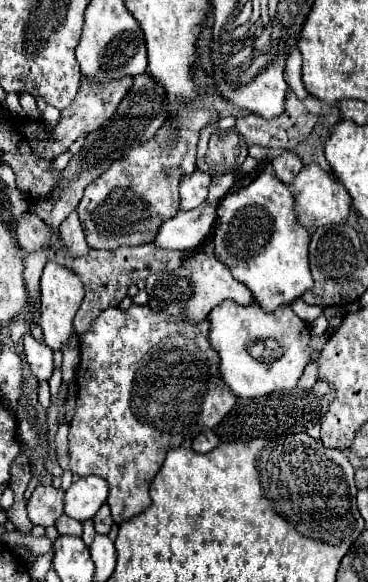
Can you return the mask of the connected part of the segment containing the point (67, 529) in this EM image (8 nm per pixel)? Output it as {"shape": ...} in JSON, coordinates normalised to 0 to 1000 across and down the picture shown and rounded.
{"shape":[[[166,885],[155,892],[149,905],[155,905],[160,919],[220,919],[220,912],[226,912],[220,899],[204,895],[204,892],[193,892],[193,888],[182,888],[182,885]]]}

